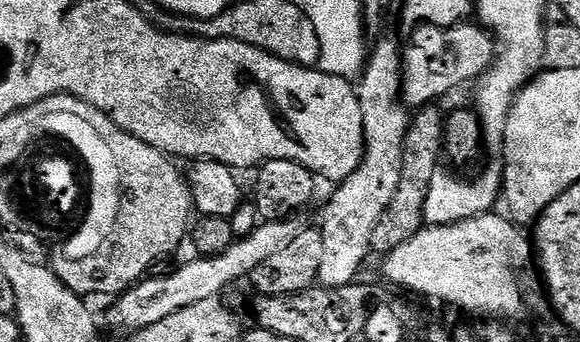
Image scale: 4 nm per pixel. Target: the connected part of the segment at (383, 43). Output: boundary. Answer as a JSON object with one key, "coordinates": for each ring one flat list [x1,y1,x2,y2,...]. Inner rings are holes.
{"coordinates":[[383,35,371,47,366,69,356,88,365,136,365,152,361,164,352,176,335,187,336,192,322,214,320,229,323,237,323,261,320,263,318,282,323,289,349,286,357,279,355,276,360,266,372,252,372,232,386,207,394,199,399,185,405,137,412,116,401,102,402,50,390,36]]}

